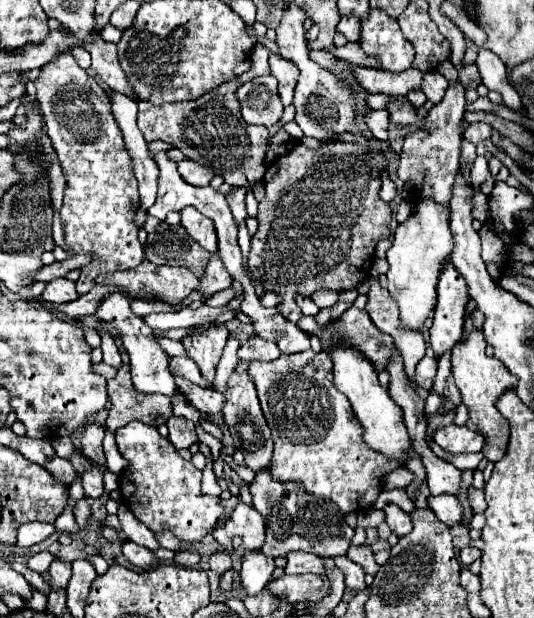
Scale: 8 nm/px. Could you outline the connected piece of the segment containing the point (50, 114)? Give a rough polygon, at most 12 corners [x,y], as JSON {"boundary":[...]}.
{"boundary":[[69,51],[35,79],[61,161],[65,245],[143,259],[137,179],[107,91]]}

